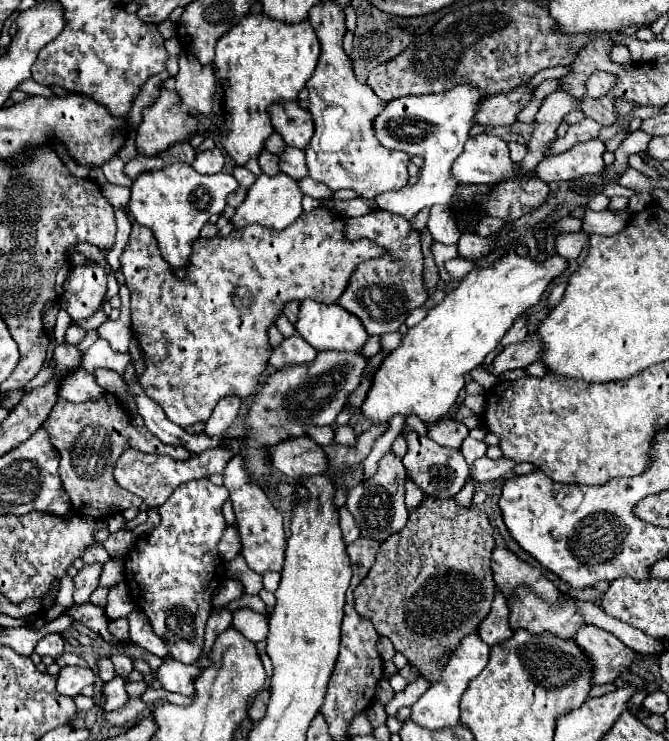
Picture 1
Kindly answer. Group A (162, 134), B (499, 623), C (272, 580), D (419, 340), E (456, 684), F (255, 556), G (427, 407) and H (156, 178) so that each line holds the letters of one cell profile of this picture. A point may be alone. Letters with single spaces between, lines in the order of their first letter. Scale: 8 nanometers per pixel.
A
B
C
D G
E
F
H

